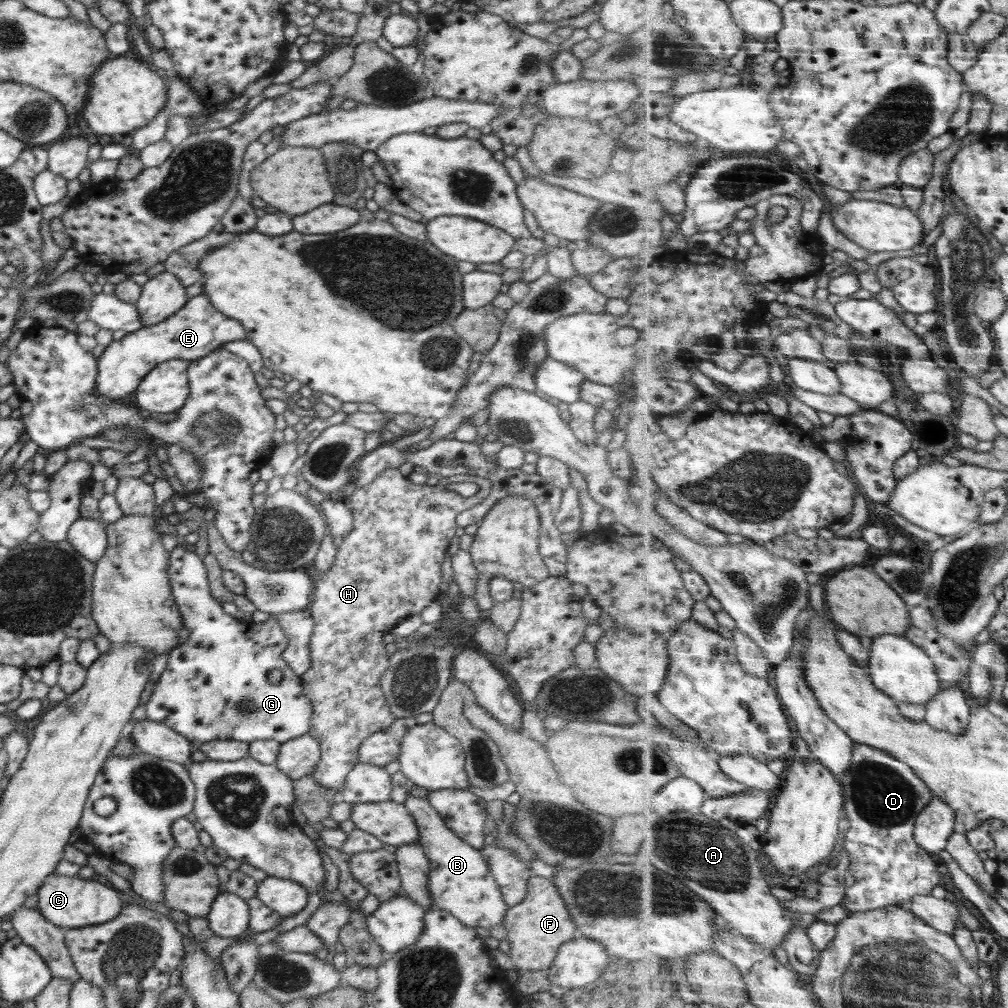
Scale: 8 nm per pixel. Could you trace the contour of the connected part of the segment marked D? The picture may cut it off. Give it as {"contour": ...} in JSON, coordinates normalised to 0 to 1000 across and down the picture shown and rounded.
{"contour":[[[850,737],[846,757],[843,764],[833,770],[839,790],[840,811],[844,820],[839,826],[838,842],[843,847],[842,872],[849,873],[840,882],[840,888],[835,897],[820,901],[812,907],[812,913],[831,919],[844,907],[861,905],[882,899],[900,899],[909,888],[921,889],[929,879],[933,879],[935,867],[931,863],[931,854],[925,847],[913,840],[908,831],[908,821],[912,810],[926,797],[928,788],[919,778],[916,771],[911,770],[903,758],[880,744],[866,741],[862,738]]]}

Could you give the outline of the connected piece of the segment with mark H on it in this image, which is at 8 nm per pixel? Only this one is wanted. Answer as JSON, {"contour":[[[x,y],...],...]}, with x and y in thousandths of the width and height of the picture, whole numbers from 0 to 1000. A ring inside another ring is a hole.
{"contour":[[[386,464],[380,466],[377,472],[373,473],[365,482],[356,484],[351,487],[342,499],[344,503],[350,507],[350,525],[345,529],[345,532],[340,533],[340,538],[334,544],[335,548],[332,552],[329,563],[322,568],[314,567],[314,571],[310,574],[311,585],[308,593],[308,600],[306,604],[310,609],[312,617],[312,629],[308,633],[308,649],[309,660],[308,663],[299,671],[299,676],[302,683],[302,690],[308,694],[311,707],[308,715],[308,724],[305,726],[312,734],[314,734],[317,739],[318,749],[312,766],[309,771],[319,780],[330,782],[330,784],[338,784],[343,769],[349,764],[349,761],[356,756],[356,740],[362,732],[365,732],[371,726],[385,722],[394,712],[389,708],[383,693],[381,693],[381,687],[377,679],[377,671],[383,667],[387,659],[385,647],[381,641],[381,632],[388,627],[392,620],[403,615],[403,613],[417,609],[429,597],[436,595],[438,591],[437,589],[437,580],[438,578],[439,568],[438,565],[438,559],[442,554],[442,549],[445,541],[448,541],[448,536],[451,534],[454,521],[452,520],[451,512],[464,506],[465,504],[472,503],[487,489],[488,479],[479,475],[477,472],[472,471],[448,471],[446,476],[437,476],[437,480],[426,482],[421,480],[412,480],[405,475],[395,464]],[[448,478],[470,478],[474,480],[476,485],[466,493],[458,493],[454,488],[443,486],[442,480]]]}

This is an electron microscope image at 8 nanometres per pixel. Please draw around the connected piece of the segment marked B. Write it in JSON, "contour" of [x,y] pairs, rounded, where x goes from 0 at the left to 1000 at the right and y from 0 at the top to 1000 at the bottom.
{"contour":[[[404,788],[401,800],[415,820],[416,839],[428,855],[424,882],[430,893],[430,901],[446,905],[458,917],[469,922],[476,919],[485,923],[490,919],[499,918],[506,899],[500,895],[479,847],[450,828],[425,793]]]}

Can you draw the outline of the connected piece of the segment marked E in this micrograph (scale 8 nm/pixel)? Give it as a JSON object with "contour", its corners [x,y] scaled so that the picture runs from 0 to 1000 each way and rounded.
{"contour":[[[198,291],[188,296],[177,310],[160,320],[141,324],[135,329],[125,330],[119,337],[111,338],[95,360],[97,373],[94,392],[121,398],[121,395],[134,389],[139,378],[155,361],[173,356],[192,358],[220,345],[226,338],[243,335],[243,325],[235,317],[222,313],[207,302],[204,293]]]}

